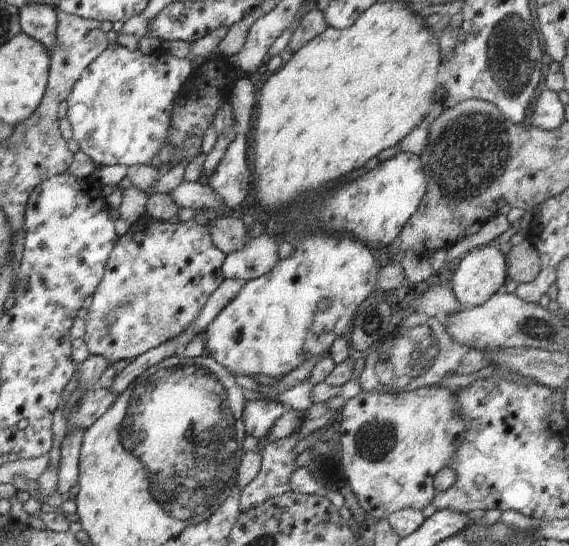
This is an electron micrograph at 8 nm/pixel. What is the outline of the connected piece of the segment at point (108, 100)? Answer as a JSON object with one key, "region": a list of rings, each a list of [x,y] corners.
{"region":[[[118,42],[108,44],[106,50],[82,72],[68,95],[67,118],[73,130],[72,138],[98,167],[148,165],[164,146],[174,97],[192,72],[188,59],[179,59],[159,48],[150,55],[144,55],[139,49],[129,50]]]}

